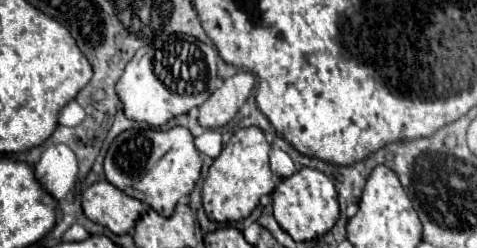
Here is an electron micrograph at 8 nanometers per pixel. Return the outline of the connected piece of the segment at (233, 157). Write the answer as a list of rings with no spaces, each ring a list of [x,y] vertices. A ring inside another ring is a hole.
[[[246,127],[232,135],[232,139],[222,149],[222,153],[214,159],[202,187],[204,209],[208,213],[208,201],[210,201],[214,221],[218,223],[242,221],[254,211],[262,195],[272,195],[274,187],[278,185],[278,177],[272,175],[270,171],[268,153],[270,153],[270,145],[258,127]]]

